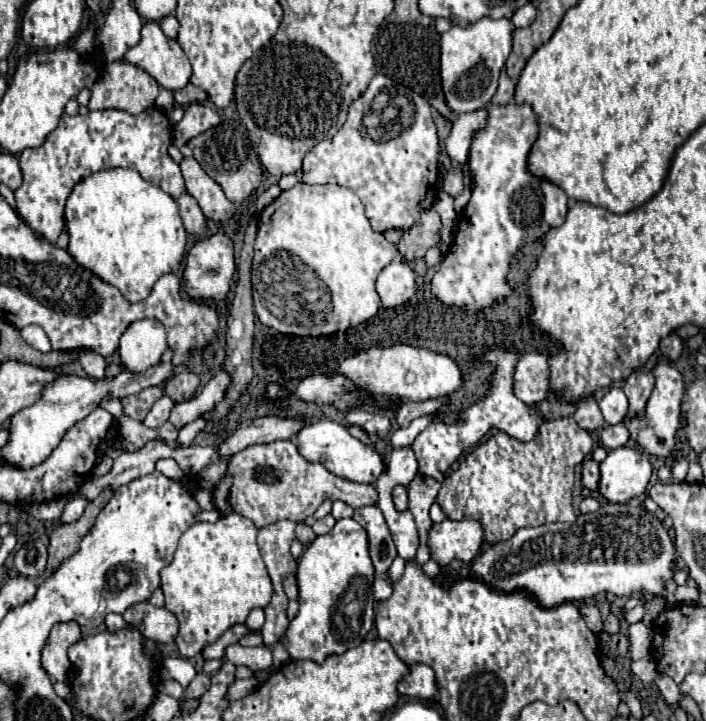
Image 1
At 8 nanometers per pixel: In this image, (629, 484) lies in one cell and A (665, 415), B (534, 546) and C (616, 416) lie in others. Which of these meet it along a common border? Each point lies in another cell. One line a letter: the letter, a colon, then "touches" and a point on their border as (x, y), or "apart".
A: touches (643, 451)
B: touches (619, 502)
C: apart

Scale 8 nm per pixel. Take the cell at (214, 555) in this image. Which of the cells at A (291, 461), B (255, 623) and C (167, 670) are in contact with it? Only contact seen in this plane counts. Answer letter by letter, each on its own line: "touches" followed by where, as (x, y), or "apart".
A: touches (243, 516)
B: touches (250, 611)
C: touches (186, 658)

